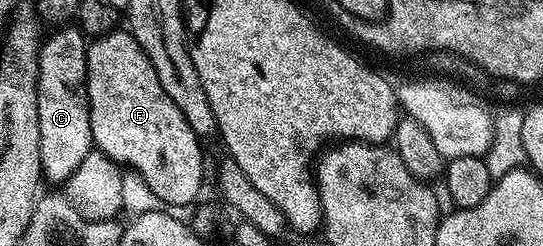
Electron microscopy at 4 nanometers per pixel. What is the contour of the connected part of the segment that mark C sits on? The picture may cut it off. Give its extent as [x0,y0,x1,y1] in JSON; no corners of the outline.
[37,28,94,186]

